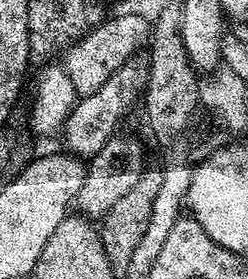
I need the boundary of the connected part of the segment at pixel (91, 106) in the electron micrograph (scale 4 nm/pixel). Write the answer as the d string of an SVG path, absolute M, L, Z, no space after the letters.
M128 62L122 64L118 70L93 94L82 97L76 103L75 109L67 116L67 123L63 125L61 132L63 140L67 143L66 151L72 156L80 158L94 158L99 151L109 143L112 136L116 135L119 123L123 120L123 115L130 110L140 99L141 90L147 85L147 71L141 63Z

